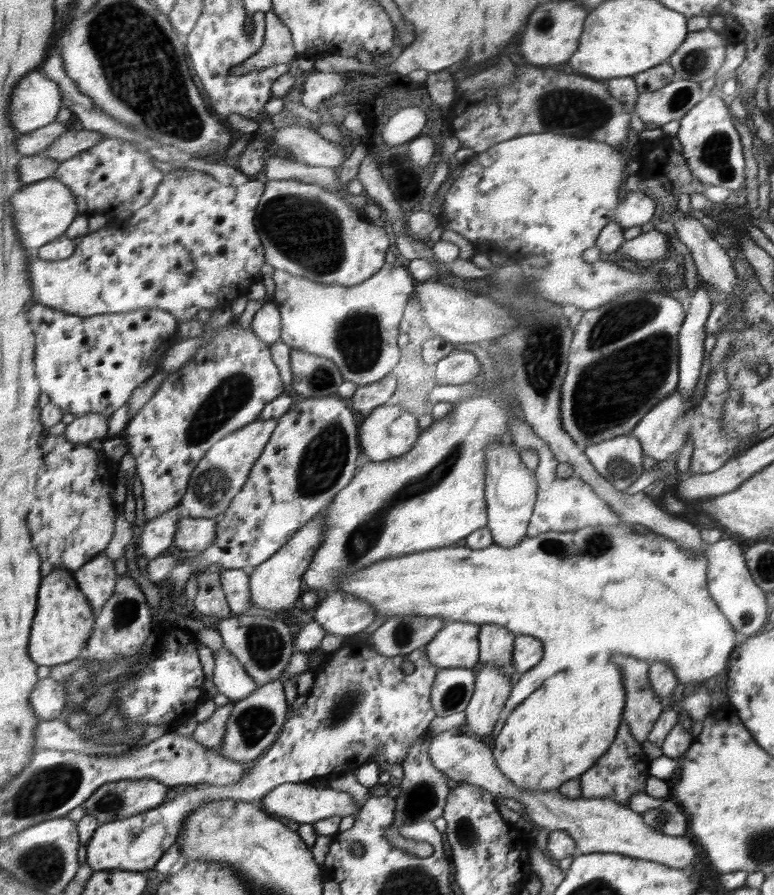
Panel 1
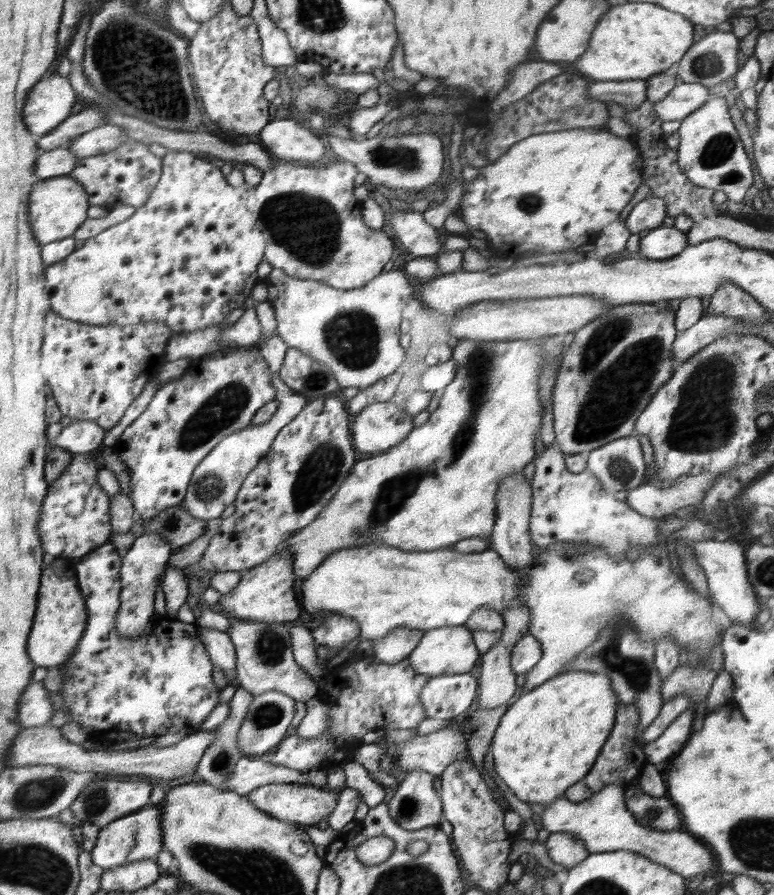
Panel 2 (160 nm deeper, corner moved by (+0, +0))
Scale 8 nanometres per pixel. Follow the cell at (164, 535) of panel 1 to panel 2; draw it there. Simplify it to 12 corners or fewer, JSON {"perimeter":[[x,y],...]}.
{"perimeter":[[136,537],[121,558],[116,630],[134,638],[154,612],[172,547]]}

